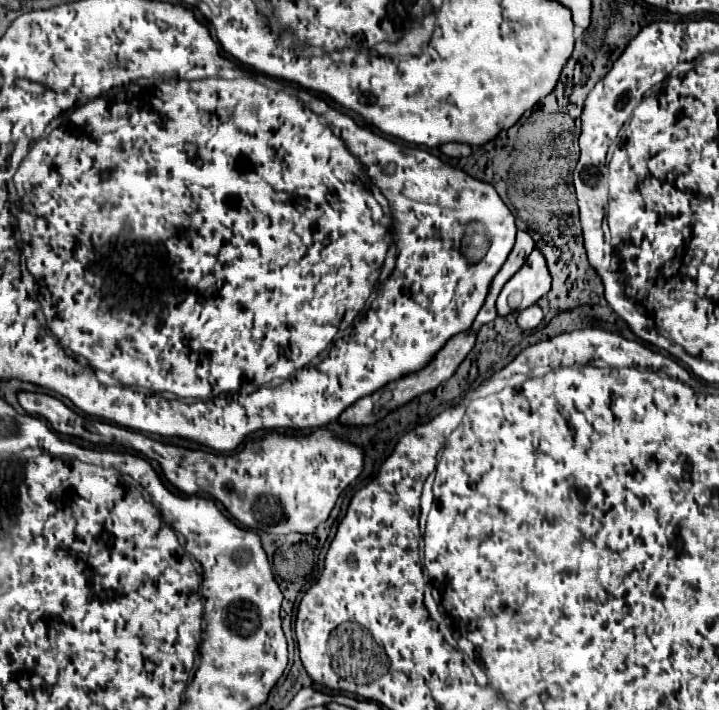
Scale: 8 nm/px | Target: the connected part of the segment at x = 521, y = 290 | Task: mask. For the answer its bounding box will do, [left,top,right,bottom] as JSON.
[496,251,550,315]

